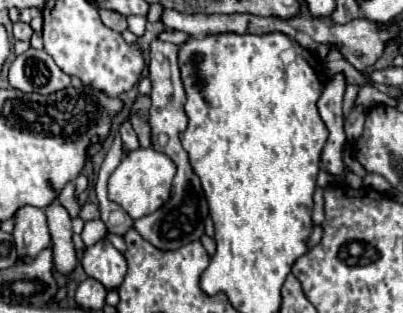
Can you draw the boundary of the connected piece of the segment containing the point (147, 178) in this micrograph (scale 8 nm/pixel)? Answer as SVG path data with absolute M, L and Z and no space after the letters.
M136 149L122 157L120 165L108 179L108 199L118 203L132 219L140 219L144 215L154 213L162 207L170 197L170 185L176 173L174 161L156 149Z

